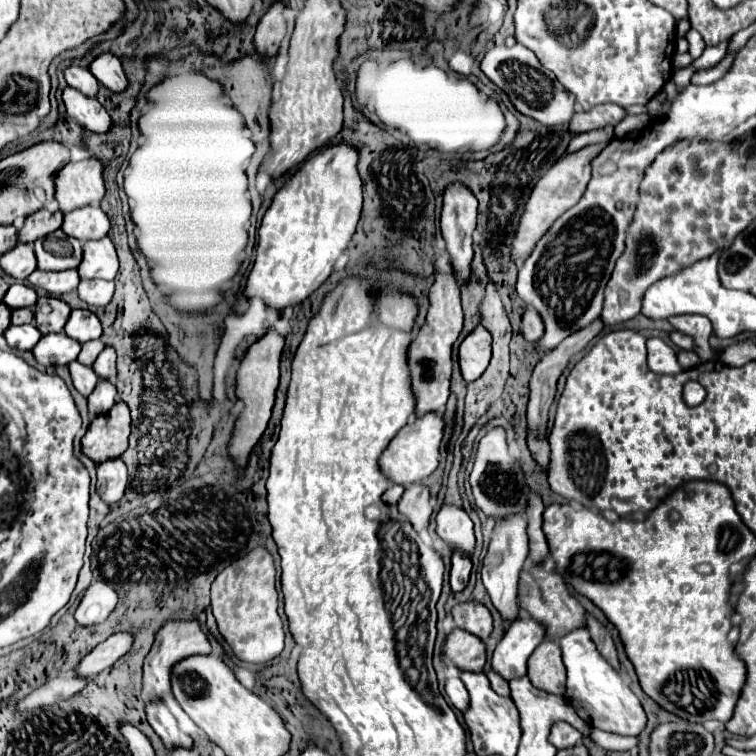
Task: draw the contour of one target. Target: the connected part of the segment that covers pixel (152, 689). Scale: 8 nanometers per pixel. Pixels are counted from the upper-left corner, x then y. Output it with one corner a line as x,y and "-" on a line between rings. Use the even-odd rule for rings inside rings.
169,621
157,633
149,655
145,657
145,667
143,667
145,701
163,701
165,695
171,693
171,673
177,661
183,661
185,657
191,657
191,655
209,655
209,653
211,653
211,645
197,621

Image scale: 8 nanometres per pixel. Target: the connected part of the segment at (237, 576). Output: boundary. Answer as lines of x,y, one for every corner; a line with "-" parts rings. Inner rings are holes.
257,547
245,557
227,565
211,585
211,607
219,633
237,659
247,663
269,663
283,651
283,623
277,613
277,589
273,557

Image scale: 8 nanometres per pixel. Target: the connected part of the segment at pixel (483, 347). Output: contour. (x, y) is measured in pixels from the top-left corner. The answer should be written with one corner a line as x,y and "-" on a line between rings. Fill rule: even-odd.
477,325
459,347
461,375
467,383
481,377
491,359
491,335
483,325

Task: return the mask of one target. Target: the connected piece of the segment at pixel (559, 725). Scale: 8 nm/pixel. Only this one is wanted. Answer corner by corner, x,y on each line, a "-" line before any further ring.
557,721
557,723
551,725
549,741
551,741
557,749
575,747
581,739
583,739
583,735
581,735
575,727
571,727
569,723
565,723
565,721

